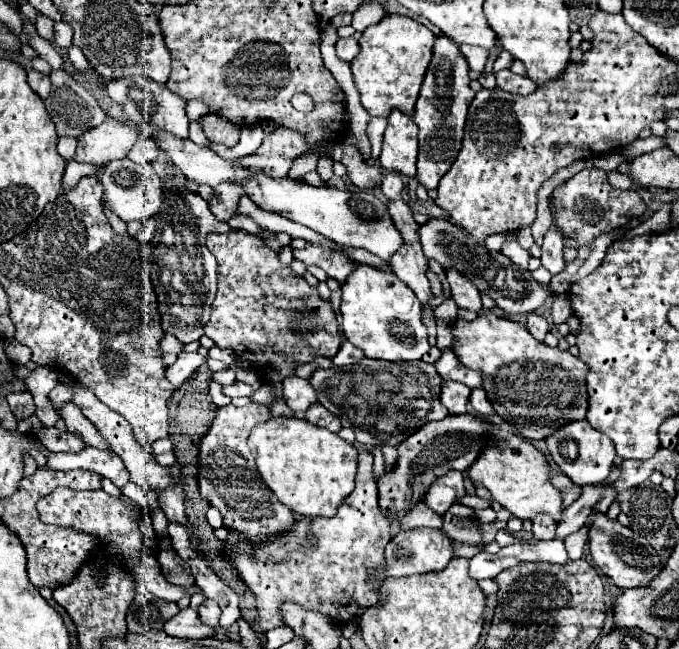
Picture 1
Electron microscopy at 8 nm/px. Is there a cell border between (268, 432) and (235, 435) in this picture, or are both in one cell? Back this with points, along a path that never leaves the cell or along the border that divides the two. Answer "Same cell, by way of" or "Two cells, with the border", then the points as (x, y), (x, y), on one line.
Two cells, with the border (272, 416), (267, 422), (258, 424), (250, 432), (247, 439), (247, 445), (250, 447), (255, 458), (255, 465), (267, 487)

